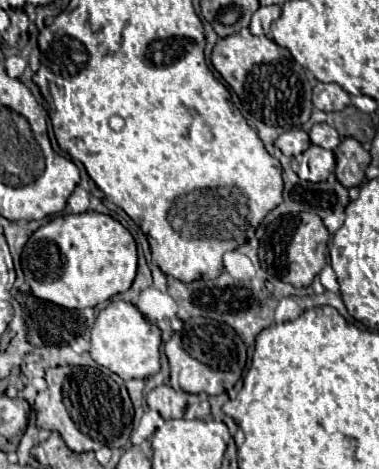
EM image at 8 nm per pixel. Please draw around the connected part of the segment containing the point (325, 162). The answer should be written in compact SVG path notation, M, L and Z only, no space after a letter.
M311 145L299 157L293 159L293 171L302 180L318 183L325 181L335 169L335 155L329 149Z

